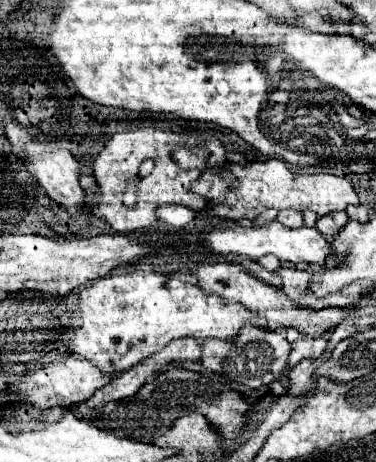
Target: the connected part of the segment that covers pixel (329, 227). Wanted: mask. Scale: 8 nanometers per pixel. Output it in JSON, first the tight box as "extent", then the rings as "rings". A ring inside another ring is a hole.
{"extent":[317,211,349,241],"rings":[[[335,211],[335,213],[329,213],[325,217],[319,217],[317,219],[317,229],[331,241],[333,235],[337,235],[337,231],[341,231],[341,227],[345,227],[345,221],[349,221],[347,213],[345,211]]]}

